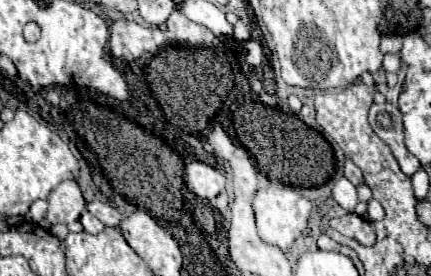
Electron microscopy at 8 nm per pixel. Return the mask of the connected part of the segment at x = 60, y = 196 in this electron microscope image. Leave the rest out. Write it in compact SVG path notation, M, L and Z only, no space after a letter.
M69 179L63 181L51 195L49 195L49 211L47 217L39 223L41 227L49 229L55 223L64 223L67 225L73 224L76 221L80 222L80 217L85 210L85 199L81 195L79 185Z

